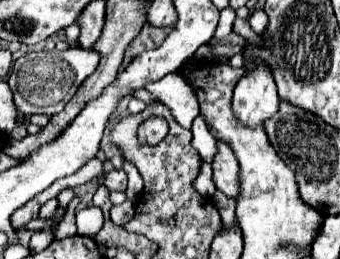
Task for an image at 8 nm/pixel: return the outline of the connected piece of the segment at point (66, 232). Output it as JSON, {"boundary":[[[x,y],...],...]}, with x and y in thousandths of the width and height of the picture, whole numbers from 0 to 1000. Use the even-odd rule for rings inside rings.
{"boundary":[[[218,761],[200,788],[185,857],[162,880],[156,919],[191,919],[191,911],[218,911],[226,903],[226,873],[221,853],[224,799],[235,780],[232,761]]]}

